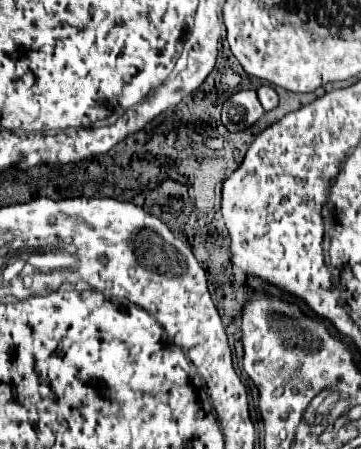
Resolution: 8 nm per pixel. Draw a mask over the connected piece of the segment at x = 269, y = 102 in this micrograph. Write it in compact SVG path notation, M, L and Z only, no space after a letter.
M261 86L261 88L257 90L257 94L259 94L261 106L263 106L265 110L273 110L273 108L279 104L279 100L277 100L277 92L275 92L271 86Z

